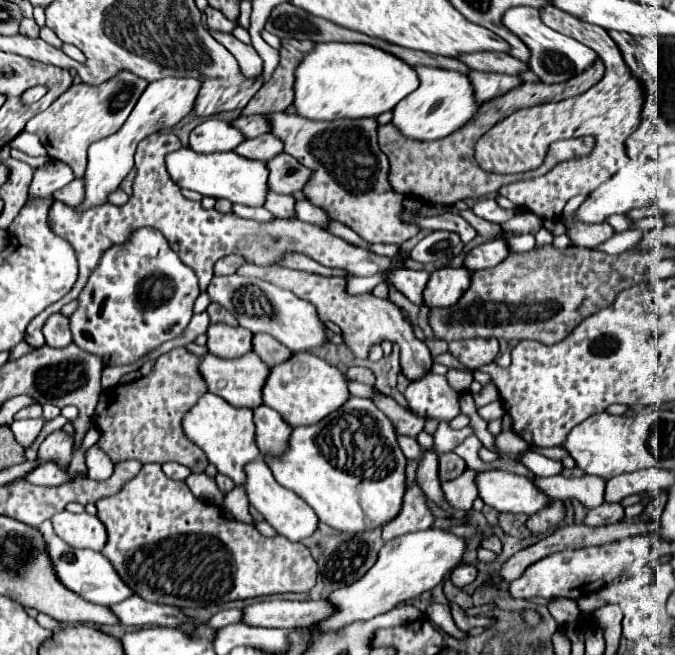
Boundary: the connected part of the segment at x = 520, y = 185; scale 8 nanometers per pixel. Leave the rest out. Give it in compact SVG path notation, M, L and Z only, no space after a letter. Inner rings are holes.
M554 5L540 7L540 19L544 25L552 27L554 31L560 31L562 35L570 35L572 39L576 39L576 41L588 45L592 51L596 51L596 55L604 61L606 73L596 87L588 89L586 93L582 93L578 97L540 105L540 107L520 109L520 111L512 113L510 117L506 117L504 121L500 121L498 125L494 125L476 143L476 161L482 169L492 171L492 173L530 171L534 167L540 167L552 141L580 137L580 135L594 135L596 145L590 155L562 162L550 173L546 173L538 179L510 183L498 191L500 195L508 197L520 209L530 209L532 213L536 213L542 219L558 219L562 215L564 205L574 195L590 195L596 187L600 187L618 169L622 169L626 165L628 155L624 149L624 141L640 125L640 109L644 105L644 91L642 91L640 81L636 81L636 77L624 65L616 43L608 37L608 33L602 27L584 23Z

